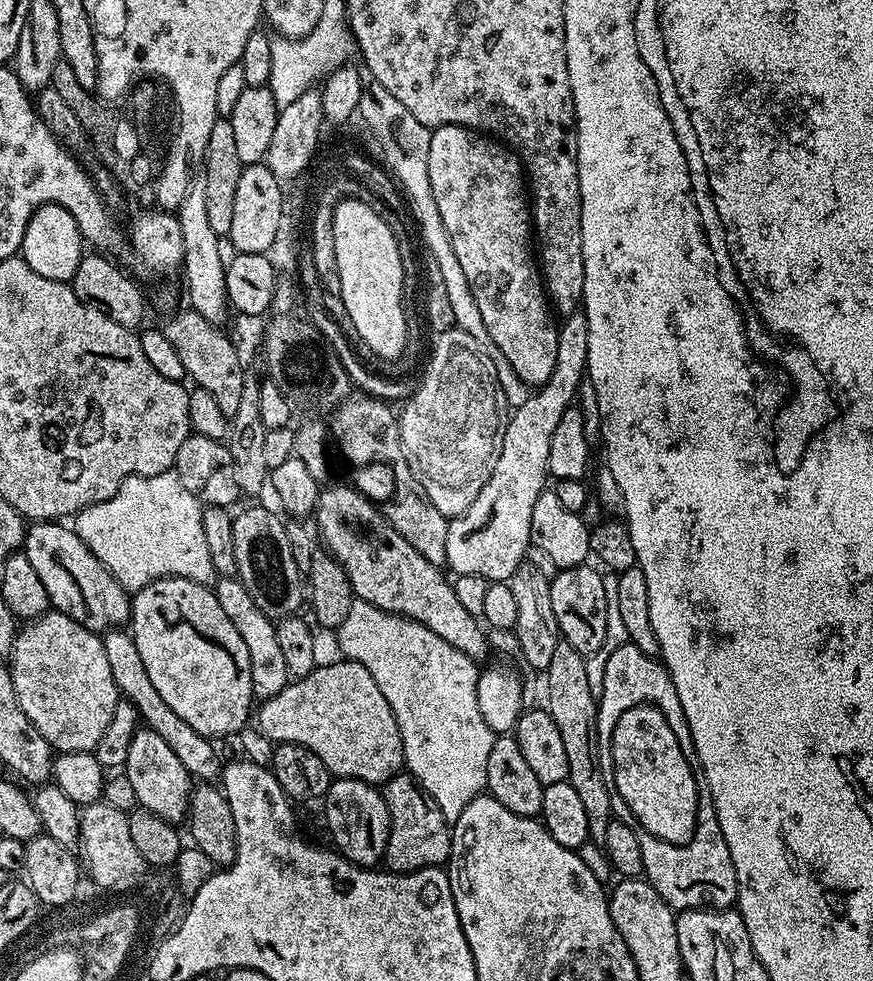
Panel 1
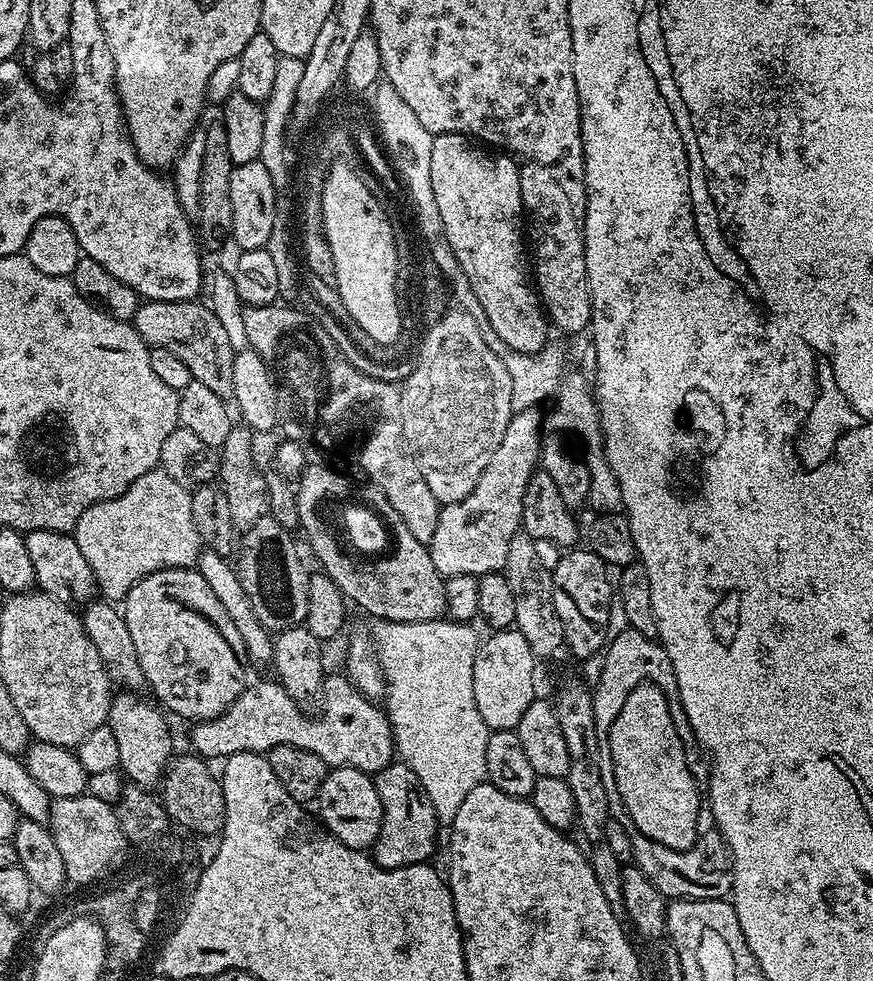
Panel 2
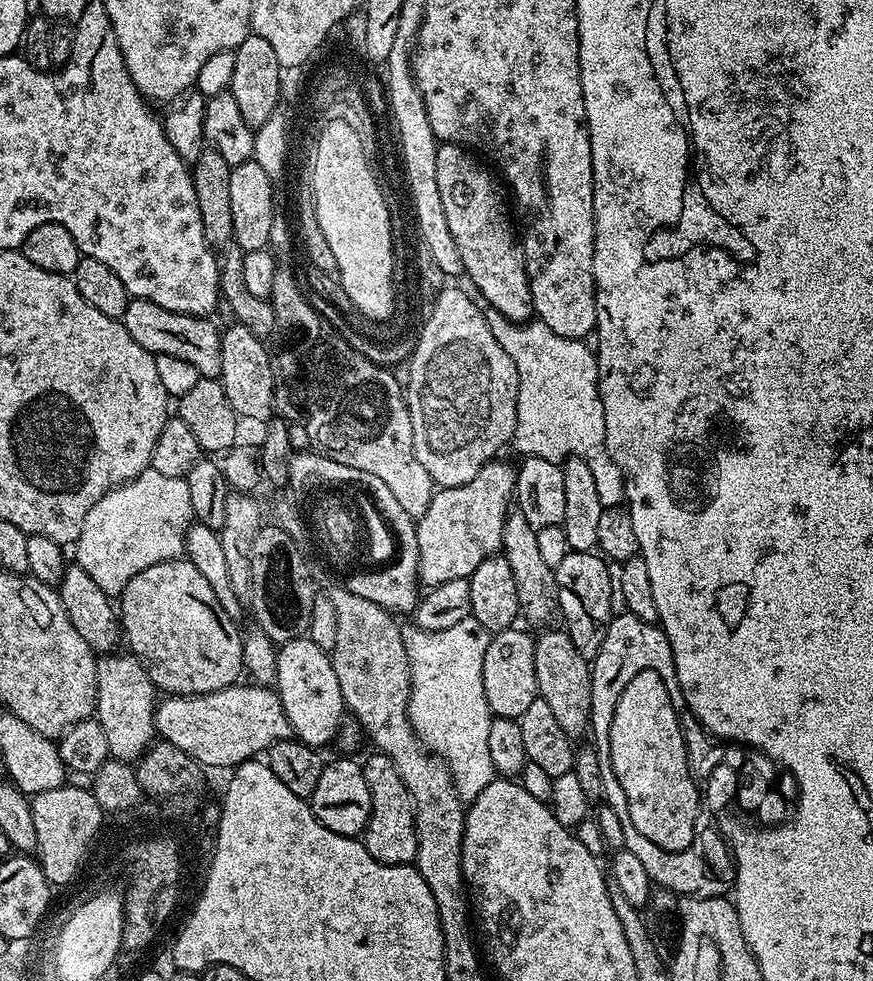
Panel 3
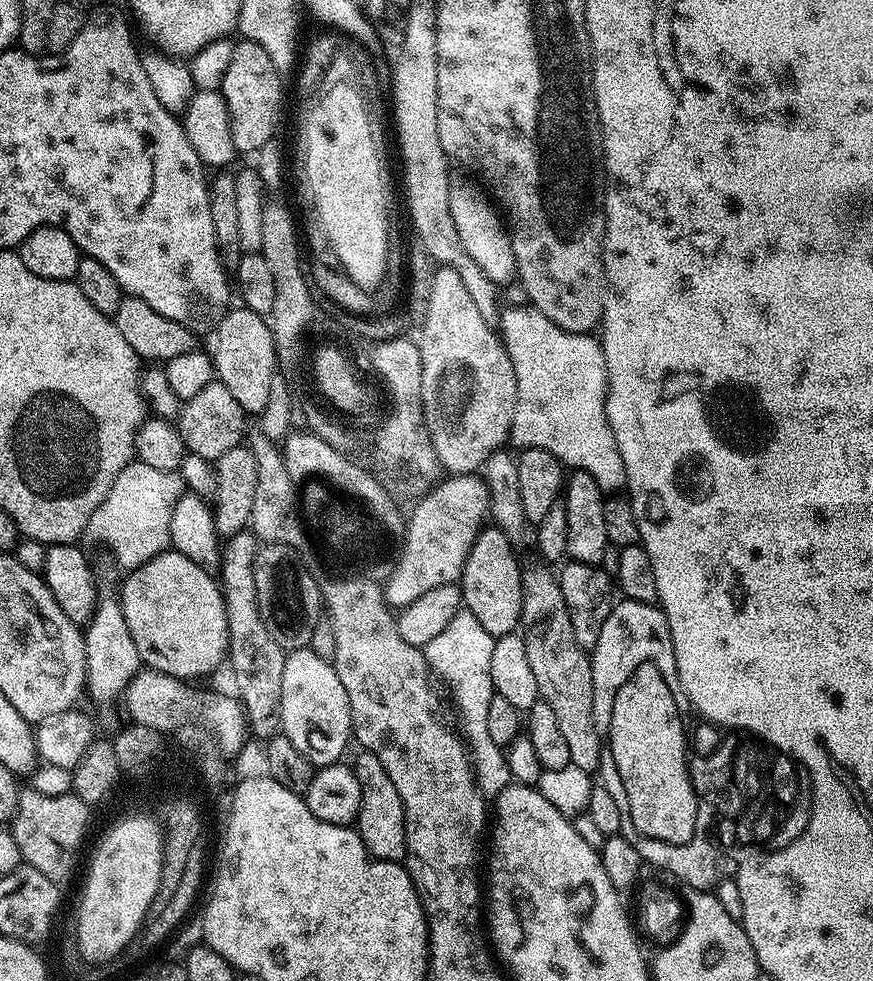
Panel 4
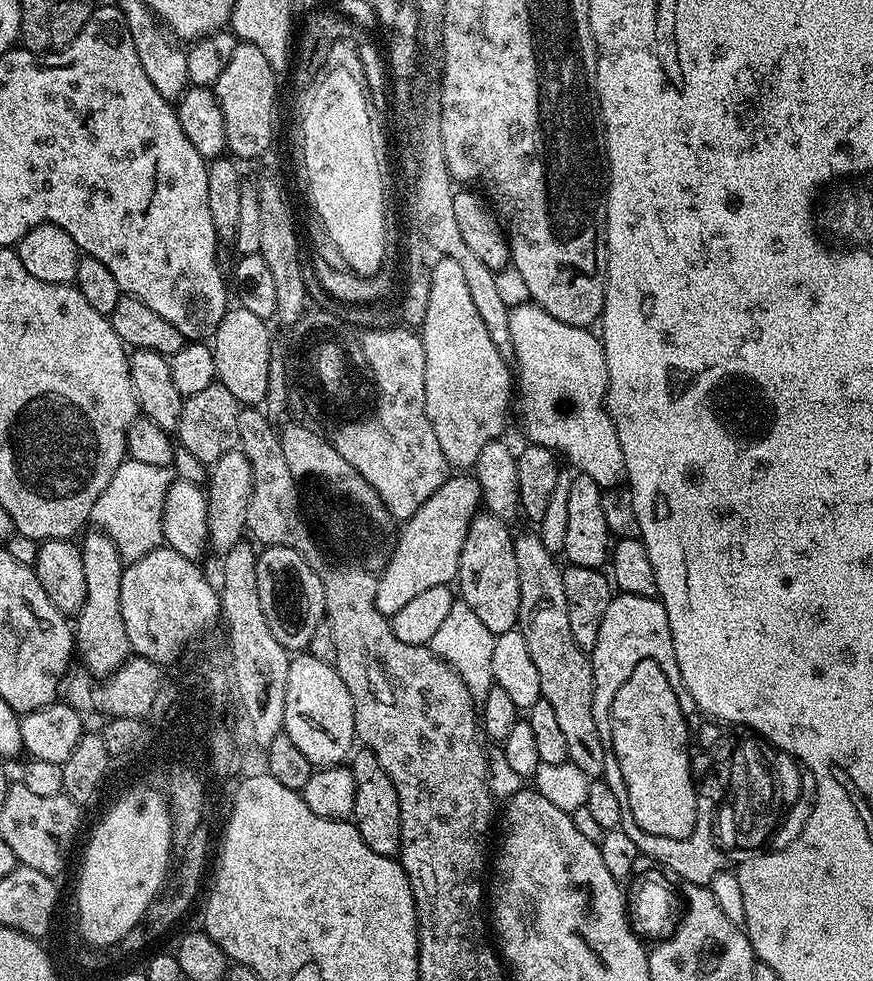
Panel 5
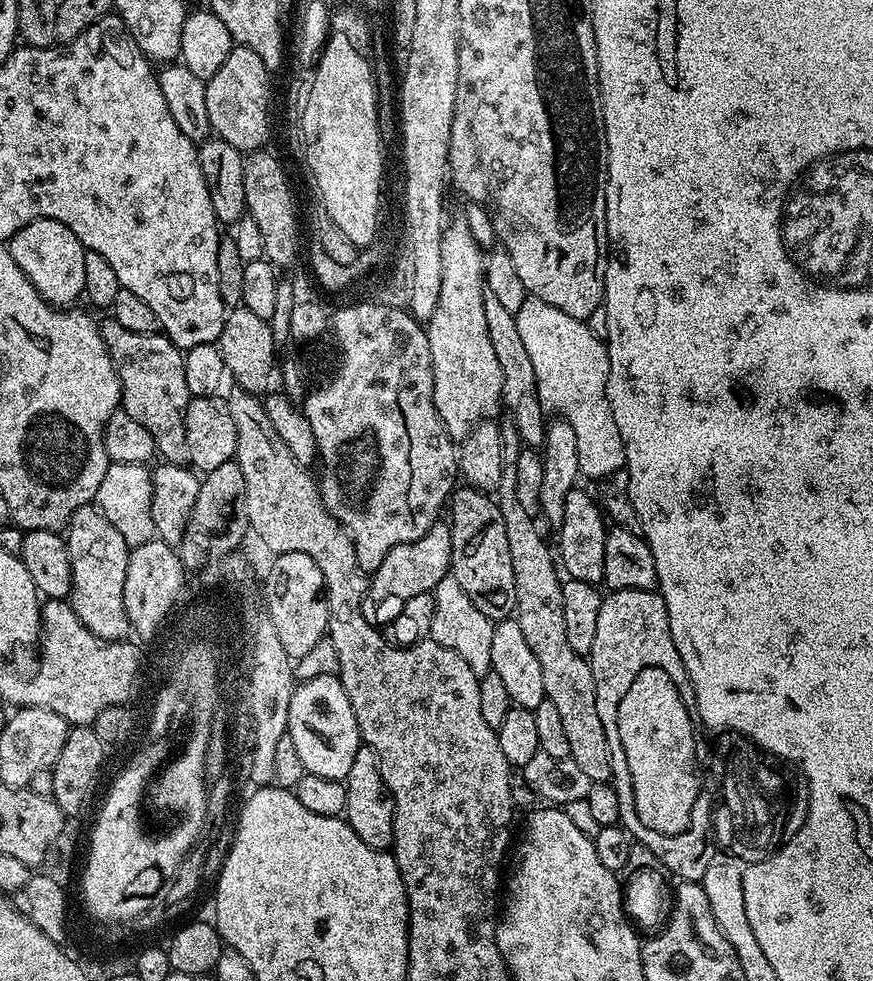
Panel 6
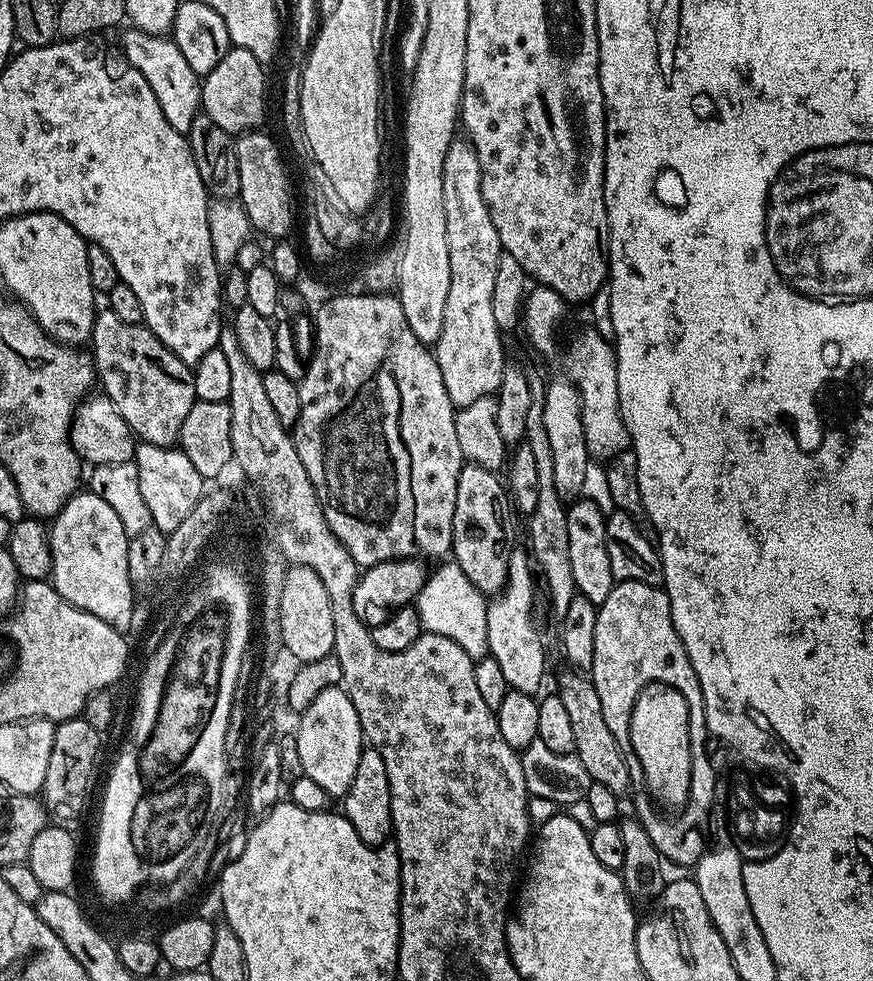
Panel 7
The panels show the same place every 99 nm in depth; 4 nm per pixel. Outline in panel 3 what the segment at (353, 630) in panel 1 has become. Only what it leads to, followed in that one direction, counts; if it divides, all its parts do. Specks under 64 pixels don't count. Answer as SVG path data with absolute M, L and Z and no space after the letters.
M472 615L450 626L450 630L427 632L415 626L409 628L404 632L404 649L412 679L412 697L408 699L408 721L412 733L432 755L440 757L448 765L456 795L461 801L471 802L486 790L486 786L490 786L492 780L497 779L494 762L490 759L490 745L486 742L490 738L490 722L494 716L483 692L483 658L490 634L486 626Z

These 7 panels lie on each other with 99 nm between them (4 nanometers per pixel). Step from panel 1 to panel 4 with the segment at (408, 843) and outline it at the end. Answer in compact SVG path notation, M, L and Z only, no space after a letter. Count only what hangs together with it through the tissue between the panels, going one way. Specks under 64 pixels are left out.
M363 750L357 753L354 771L362 790L362 802L354 827L373 860L403 861L408 851L406 850L406 818L402 798L398 798L398 789L394 786L394 782L390 782L390 774L386 774L386 766L382 766L382 762L378 762L374 754Z

